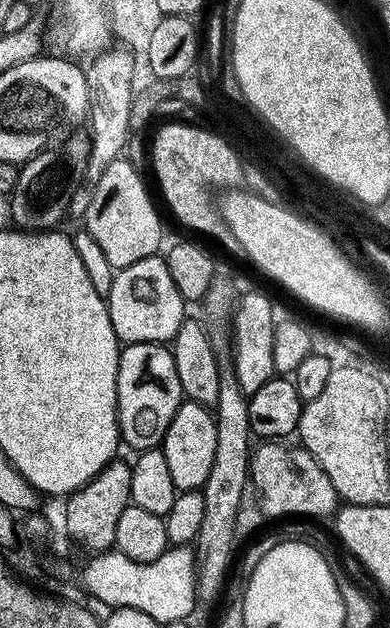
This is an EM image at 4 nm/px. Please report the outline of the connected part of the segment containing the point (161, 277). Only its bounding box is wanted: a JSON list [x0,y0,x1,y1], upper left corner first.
[106,254,186,345]

